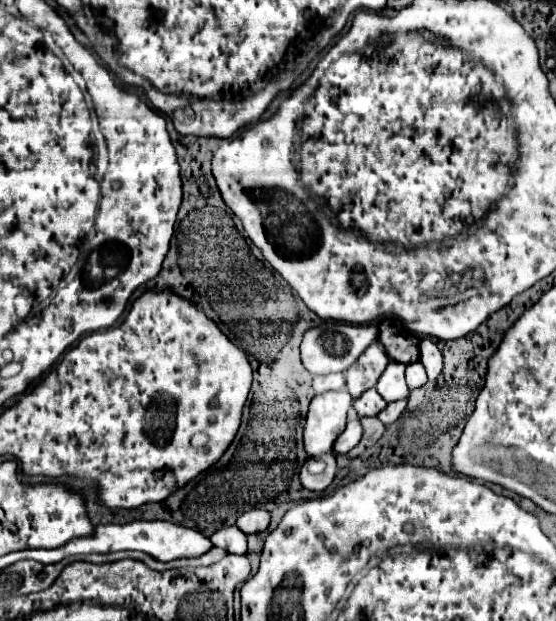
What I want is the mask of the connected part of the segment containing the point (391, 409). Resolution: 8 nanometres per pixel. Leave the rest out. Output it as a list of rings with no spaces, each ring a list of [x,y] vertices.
[[[399,399],[399,401],[393,401],[393,403],[387,403],[385,411],[381,411],[377,417],[385,423],[385,425],[391,425],[393,421],[397,421],[397,417],[403,413],[407,405],[407,399]]]

